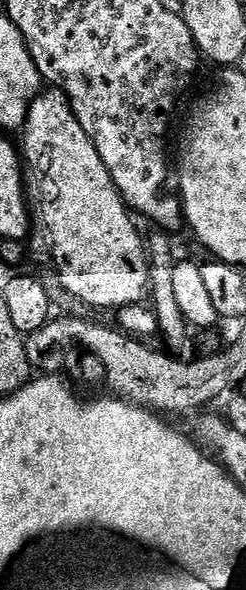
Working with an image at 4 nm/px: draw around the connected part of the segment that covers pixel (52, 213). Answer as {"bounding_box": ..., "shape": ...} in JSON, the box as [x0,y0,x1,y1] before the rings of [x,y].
{"bounding_box":[20,87,150,310],"shape":[[[47,87],[30,101],[20,135],[20,152],[24,157],[25,167],[28,172],[30,167],[34,184],[38,187],[38,212],[50,235],[50,244],[54,247],[54,264],[58,267],[58,276],[62,279],[63,286],[76,299],[83,300],[94,308],[119,310],[126,305],[137,305],[145,301],[150,276],[143,233],[138,233],[138,228],[134,225],[135,217],[128,211],[126,201],[112,182],[108,166],[104,166],[104,158],[100,158],[92,138],[84,134],[84,126],[80,126],[68,98],[59,88]]]}

